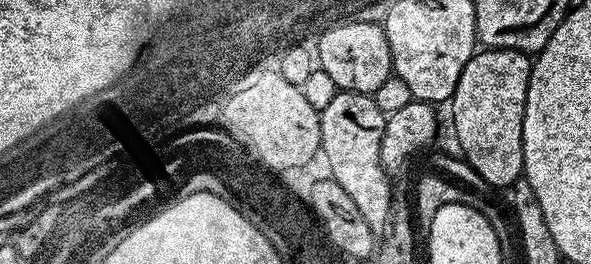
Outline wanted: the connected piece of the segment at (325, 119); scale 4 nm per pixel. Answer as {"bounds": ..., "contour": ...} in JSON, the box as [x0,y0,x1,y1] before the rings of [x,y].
{"bounds":[319,91,392,229],"contour":[[[337,91],[336,97],[330,102],[330,106],[326,106],[326,110],[322,110],[319,114],[322,156],[328,159],[328,168],[332,171],[329,172],[331,179],[336,180],[338,186],[342,186],[342,190],[346,190],[346,194],[350,194],[350,198],[354,198],[354,206],[358,206],[362,218],[366,218],[366,222],[372,229],[382,229],[390,210],[392,192],[390,177],[384,171],[380,161],[380,143],[382,142],[386,119],[384,113],[378,110],[378,106],[371,96],[364,96],[360,92]]]}

